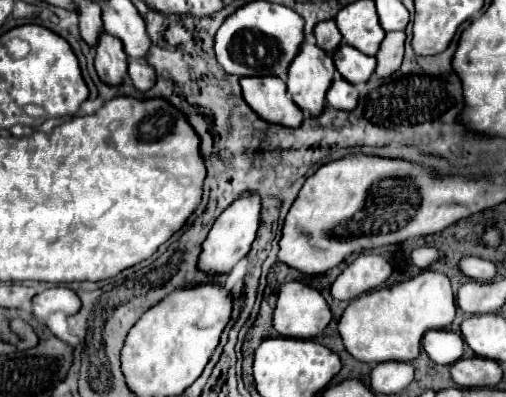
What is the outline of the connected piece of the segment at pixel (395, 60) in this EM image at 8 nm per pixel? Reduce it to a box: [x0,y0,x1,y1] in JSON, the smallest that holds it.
[376,31,406,77]

